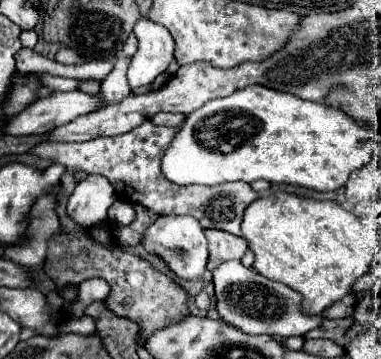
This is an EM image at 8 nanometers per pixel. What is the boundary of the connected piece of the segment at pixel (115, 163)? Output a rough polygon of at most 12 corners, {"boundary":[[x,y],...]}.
{"boundary":[[178,130],[42,142],[30,154],[102,174],[118,200],[190,214],[240,236],[246,182],[174,186],[162,154]]}

